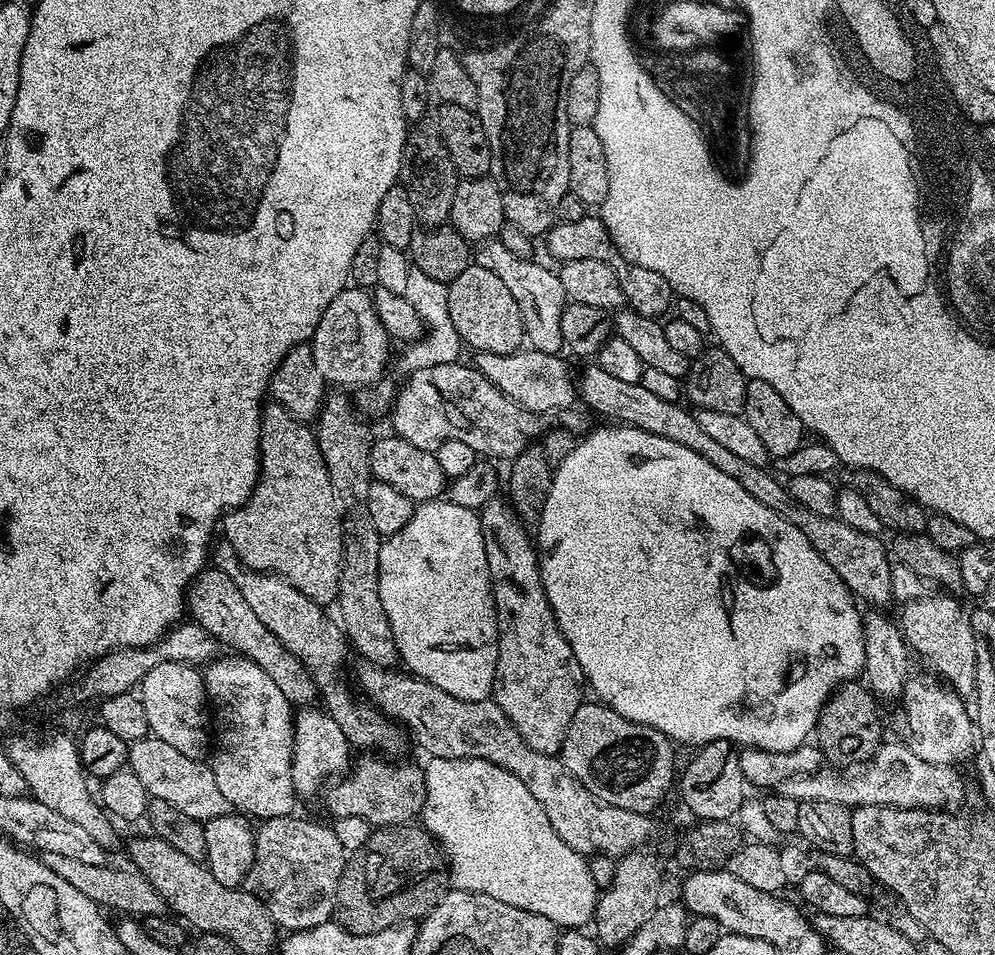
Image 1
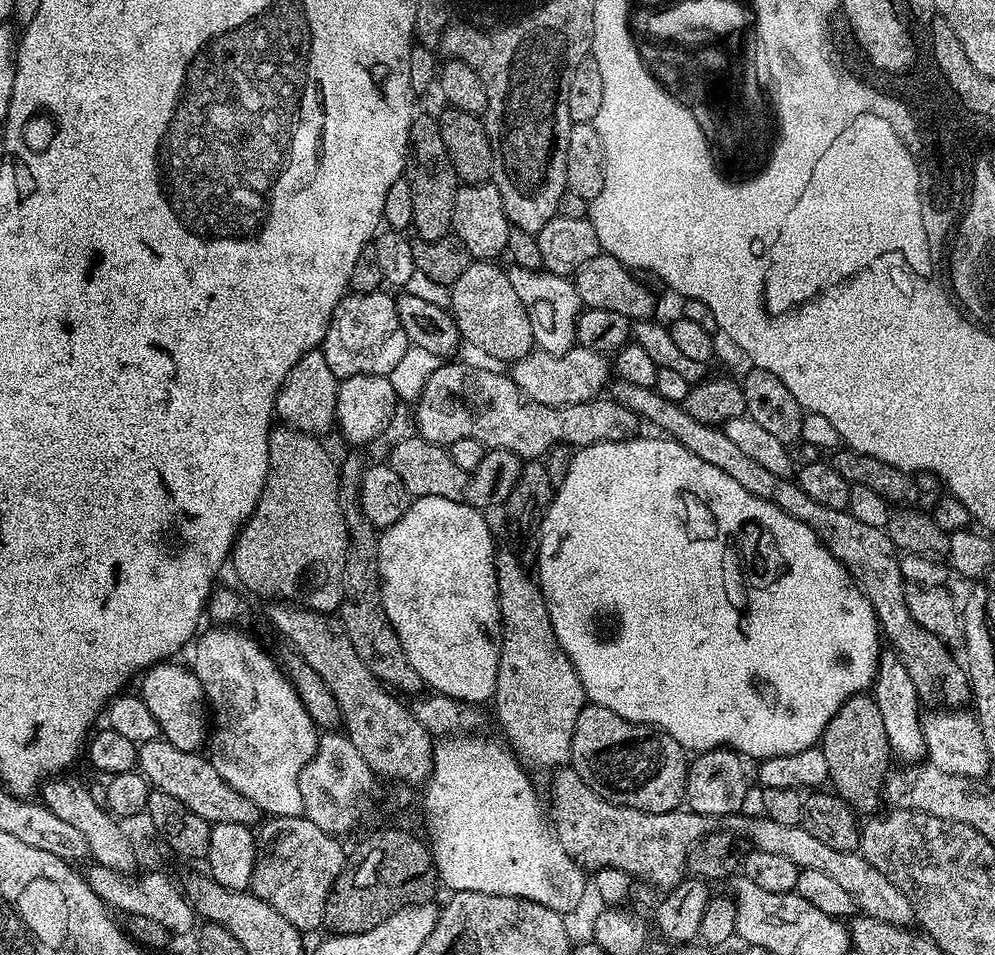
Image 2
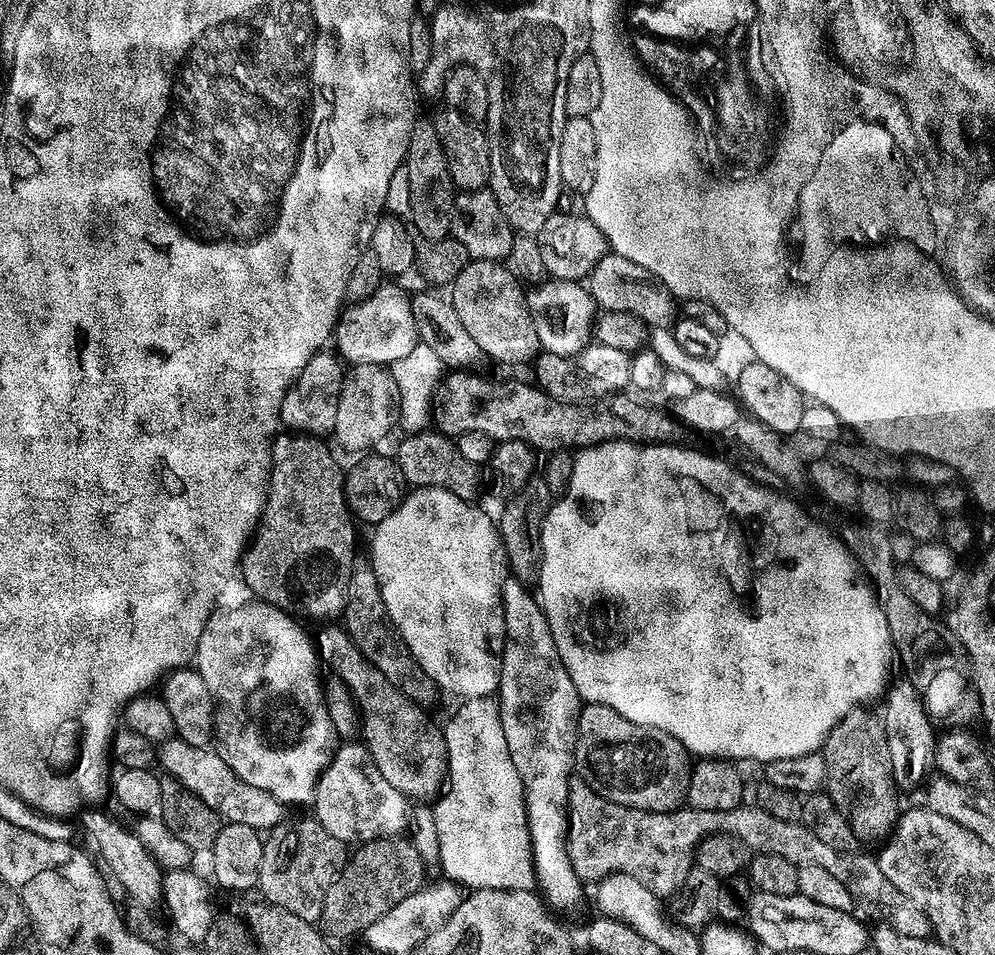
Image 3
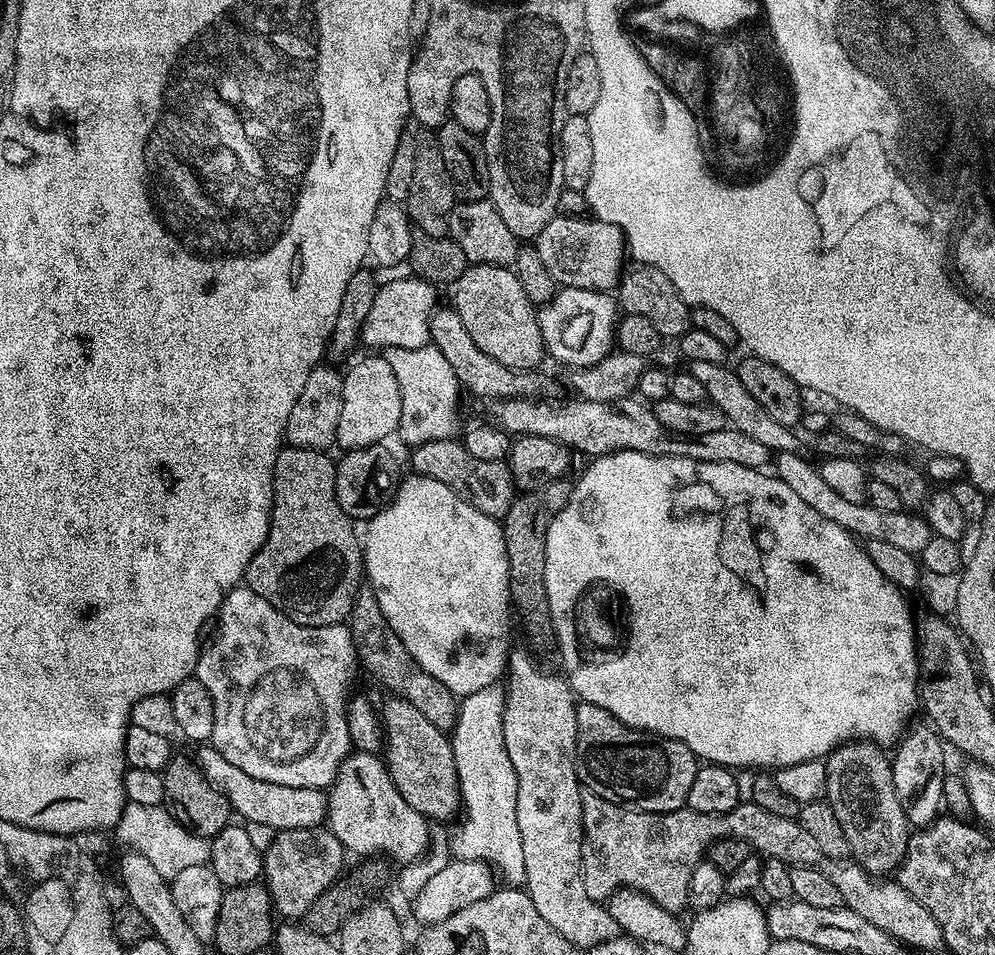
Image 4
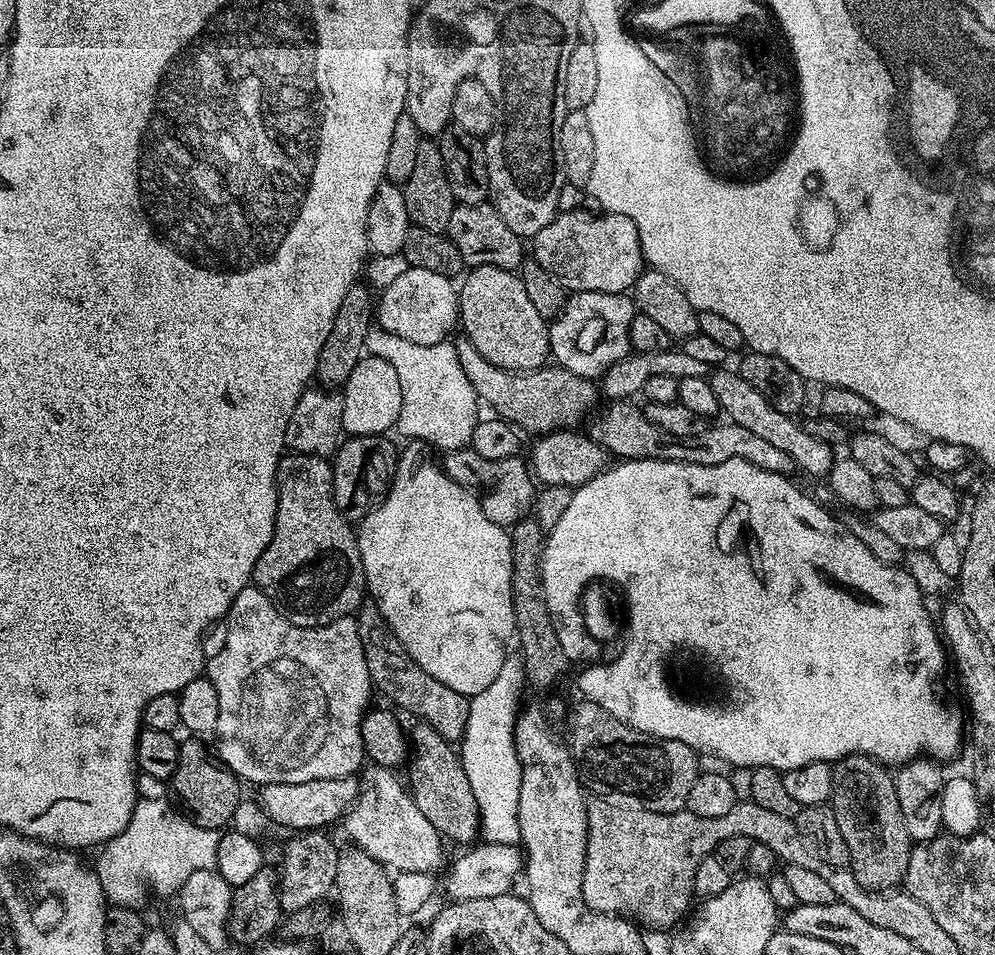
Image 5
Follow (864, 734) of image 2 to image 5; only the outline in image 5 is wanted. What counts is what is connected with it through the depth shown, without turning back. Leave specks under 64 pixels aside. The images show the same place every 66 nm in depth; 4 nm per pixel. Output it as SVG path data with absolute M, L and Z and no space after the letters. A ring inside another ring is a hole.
M844 756L835 761L830 807L838 818L838 830L850 846L850 870L863 888L892 890L903 881L914 841L906 834L893 773L869 756Z

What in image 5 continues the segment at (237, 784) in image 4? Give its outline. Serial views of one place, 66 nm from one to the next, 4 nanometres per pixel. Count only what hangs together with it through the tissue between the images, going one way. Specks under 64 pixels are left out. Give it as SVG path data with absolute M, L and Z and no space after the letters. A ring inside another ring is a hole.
M355 775L326 778L301 784L266 784L259 789L258 803L263 815L284 828L297 828L297 833L308 834L311 828L324 828L341 819L356 801L358 780Z

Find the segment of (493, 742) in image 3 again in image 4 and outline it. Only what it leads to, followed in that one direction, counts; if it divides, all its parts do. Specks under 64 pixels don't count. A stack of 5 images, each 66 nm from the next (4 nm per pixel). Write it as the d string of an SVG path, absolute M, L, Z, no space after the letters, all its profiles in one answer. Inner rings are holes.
M497 682L482 690L474 690L474 694L463 697L459 701L456 724L452 727L450 739L460 779L462 816L465 816L465 820L457 826L456 833L452 836L451 855L457 860L481 860L483 864L495 869L499 875L501 872L508 879L505 881L509 885L520 886L525 883L526 862L522 852L522 834L518 830L518 814L516 813L518 777L514 774L510 754L506 754L506 738L502 732L505 695L505 685Z

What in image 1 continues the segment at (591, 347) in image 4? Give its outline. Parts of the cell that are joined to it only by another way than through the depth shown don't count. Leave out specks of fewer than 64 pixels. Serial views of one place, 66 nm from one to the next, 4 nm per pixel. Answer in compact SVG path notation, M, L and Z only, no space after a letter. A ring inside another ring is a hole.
M498 238L485 240L475 249L474 262L478 266L486 266L502 278L503 284L514 294L514 302L518 302L518 310L522 314L524 335L527 343L535 351L557 355L565 347L562 336L562 314L566 305L564 287L559 275L552 272L544 264L535 264L535 259L518 258L508 252Z

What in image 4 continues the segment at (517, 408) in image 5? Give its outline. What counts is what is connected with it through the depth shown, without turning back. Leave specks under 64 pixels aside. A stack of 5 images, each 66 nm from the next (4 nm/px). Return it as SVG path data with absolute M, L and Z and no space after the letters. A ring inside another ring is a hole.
M437 307L432 313L430 344L431 347L442 350L442 355L446 357L446 362L450 362L450 367L454 369L454 374L465 393L493 396L491 399L496 402L520 397L540 398L545 395L544 387L548 384L546 377L539 376L539 371L536 370L507 368L502 366L502 362L494 362L494 358L486 354L486 350L478 350L478 342L474 342L474 338L470 338L470 333L466 331L466 326L462 326L462 318L458 318L455 307L447 307Z

